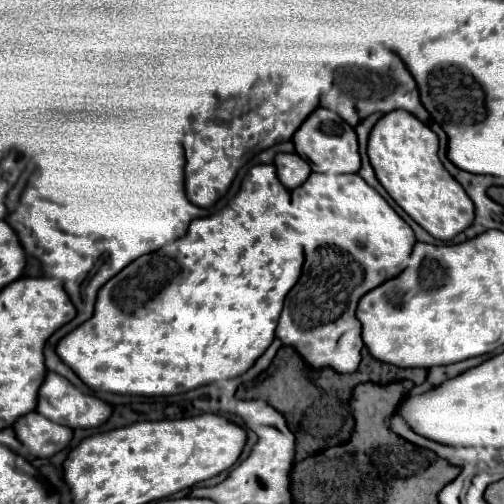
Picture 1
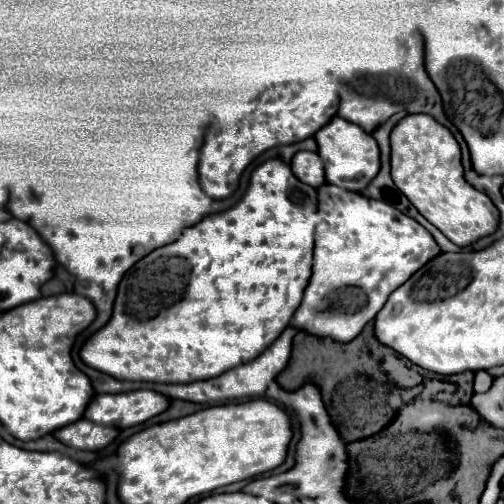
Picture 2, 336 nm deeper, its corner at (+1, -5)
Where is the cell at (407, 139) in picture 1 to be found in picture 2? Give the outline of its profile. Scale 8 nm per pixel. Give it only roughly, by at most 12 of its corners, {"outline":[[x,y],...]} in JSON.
{"outline":[[405,116],[391,176],[453,244],[497,228],[453,134]]}

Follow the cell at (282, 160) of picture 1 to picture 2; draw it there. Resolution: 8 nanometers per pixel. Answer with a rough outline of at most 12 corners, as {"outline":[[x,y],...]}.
{"outline":[[297,152],[293,174],[313,188],[325,184],[317,152]]}

